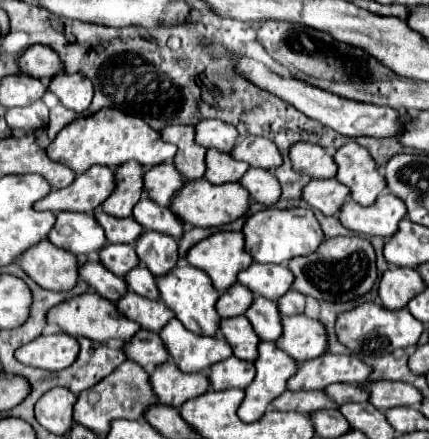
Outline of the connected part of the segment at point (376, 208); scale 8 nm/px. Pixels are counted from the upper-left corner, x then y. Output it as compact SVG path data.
M392 193L380 195L378 203L362 207L356 201L348 201L346 207L340 211L342 225L350 227L350 231L356 231L360 235L378 235L384 239L390 239L398 231L398 223L408 213L402 199L394 197Z

